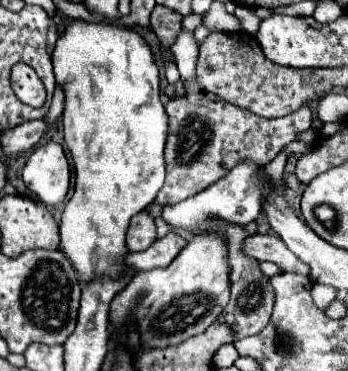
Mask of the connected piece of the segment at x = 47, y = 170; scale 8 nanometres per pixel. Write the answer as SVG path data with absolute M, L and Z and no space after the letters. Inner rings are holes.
M54 142L38 146L22 170L22 180L42 204L64 202L70 186L70 166L62 146Z

